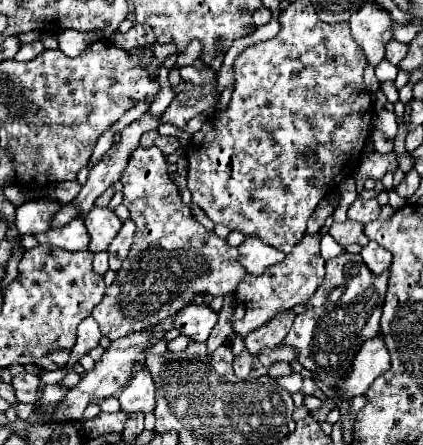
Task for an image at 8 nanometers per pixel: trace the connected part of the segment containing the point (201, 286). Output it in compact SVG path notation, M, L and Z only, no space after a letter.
M157 146L135 148L135 154L131 154L131 162L127 162L127 170L123 172L121 184L123 184L123 206L127 206L131 218L137 224L133 246L129 250L129 292L121 286L121 280L115 280L91 314L97 320L103 336L107 336L109 340L117 340L129 332L149 330L161 324L165 318L173 316L183 306L187 306L191 296L197 292L209 292L213 296L233 292L247 274L247 270L243 270L239 262L237 248L229 246L215 232L209 232L203 224L199 224L193 218L191 208L181 202L179 188L169 178L165 156Z

